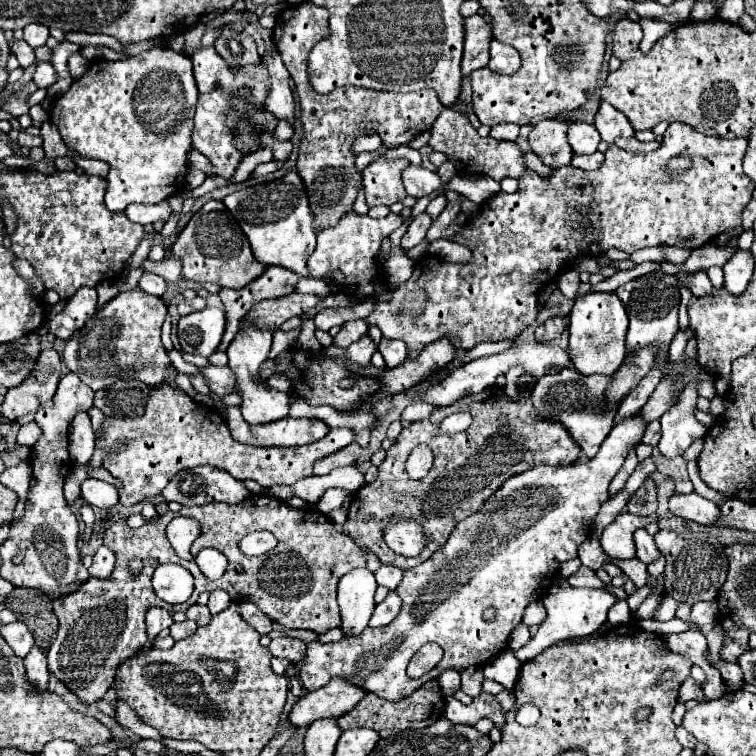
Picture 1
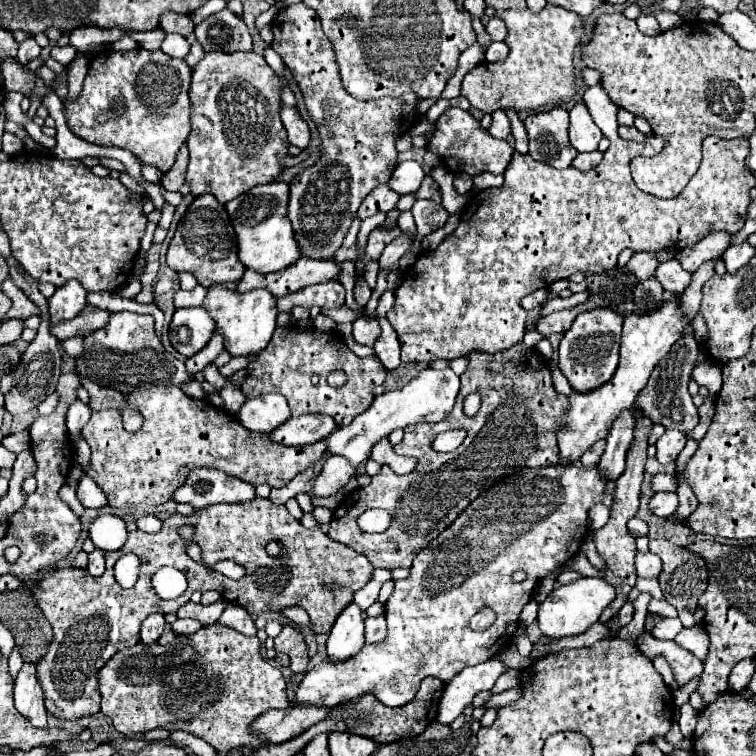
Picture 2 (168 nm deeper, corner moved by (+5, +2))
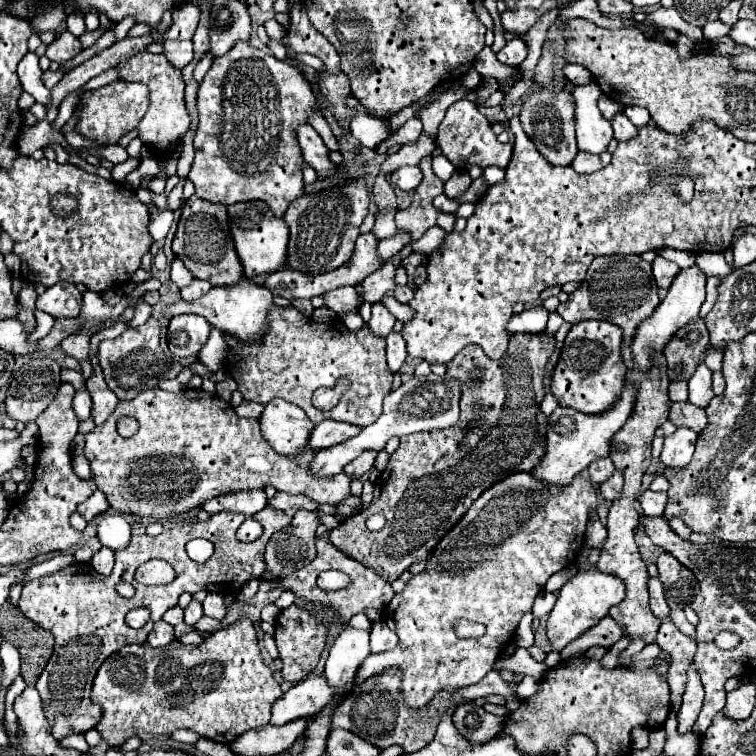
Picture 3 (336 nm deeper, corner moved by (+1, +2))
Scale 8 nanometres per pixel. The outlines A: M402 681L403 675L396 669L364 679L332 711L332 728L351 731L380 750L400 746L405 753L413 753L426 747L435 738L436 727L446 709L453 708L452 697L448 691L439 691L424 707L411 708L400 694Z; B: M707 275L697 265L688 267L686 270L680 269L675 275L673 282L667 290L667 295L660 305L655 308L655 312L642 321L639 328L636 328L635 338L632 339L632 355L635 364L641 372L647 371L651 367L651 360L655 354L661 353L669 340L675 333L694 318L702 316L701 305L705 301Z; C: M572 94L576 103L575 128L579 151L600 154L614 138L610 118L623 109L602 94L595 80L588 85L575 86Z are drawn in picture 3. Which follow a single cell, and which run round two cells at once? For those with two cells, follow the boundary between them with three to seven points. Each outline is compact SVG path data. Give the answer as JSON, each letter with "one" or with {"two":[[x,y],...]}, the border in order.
{"A":"one","B":"one","C":{"two":[[602,94],[597,100],[597,105],[598,109],[608,119]]}}

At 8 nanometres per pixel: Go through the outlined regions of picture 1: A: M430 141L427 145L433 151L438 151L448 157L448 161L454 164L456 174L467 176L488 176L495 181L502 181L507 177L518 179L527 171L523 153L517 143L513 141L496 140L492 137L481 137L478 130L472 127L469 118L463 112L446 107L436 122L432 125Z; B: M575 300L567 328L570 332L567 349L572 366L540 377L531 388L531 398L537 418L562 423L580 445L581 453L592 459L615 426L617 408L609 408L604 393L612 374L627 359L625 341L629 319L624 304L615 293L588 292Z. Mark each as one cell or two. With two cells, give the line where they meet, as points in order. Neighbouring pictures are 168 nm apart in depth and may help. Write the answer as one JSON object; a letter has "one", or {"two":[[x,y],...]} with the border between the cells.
{"A":"one","B":{"two":[[571,367],[583,375],[601,373],[610,376]]}}

